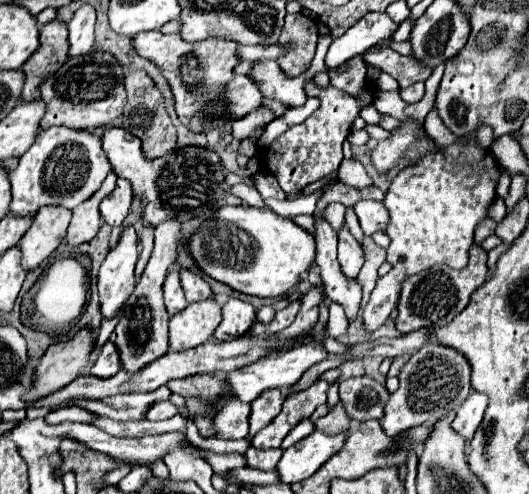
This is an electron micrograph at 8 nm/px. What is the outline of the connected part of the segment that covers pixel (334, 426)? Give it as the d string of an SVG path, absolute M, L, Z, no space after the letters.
M339 402L335 408L329 410L327 416L319 418L319 420L315 422L315 426L317 426L319 430L327 432L327 434L337 434L337 432L341 432L341 430L347 430L347 428L351 426L349 422L351 422L351 418L345 414L343 404Z

